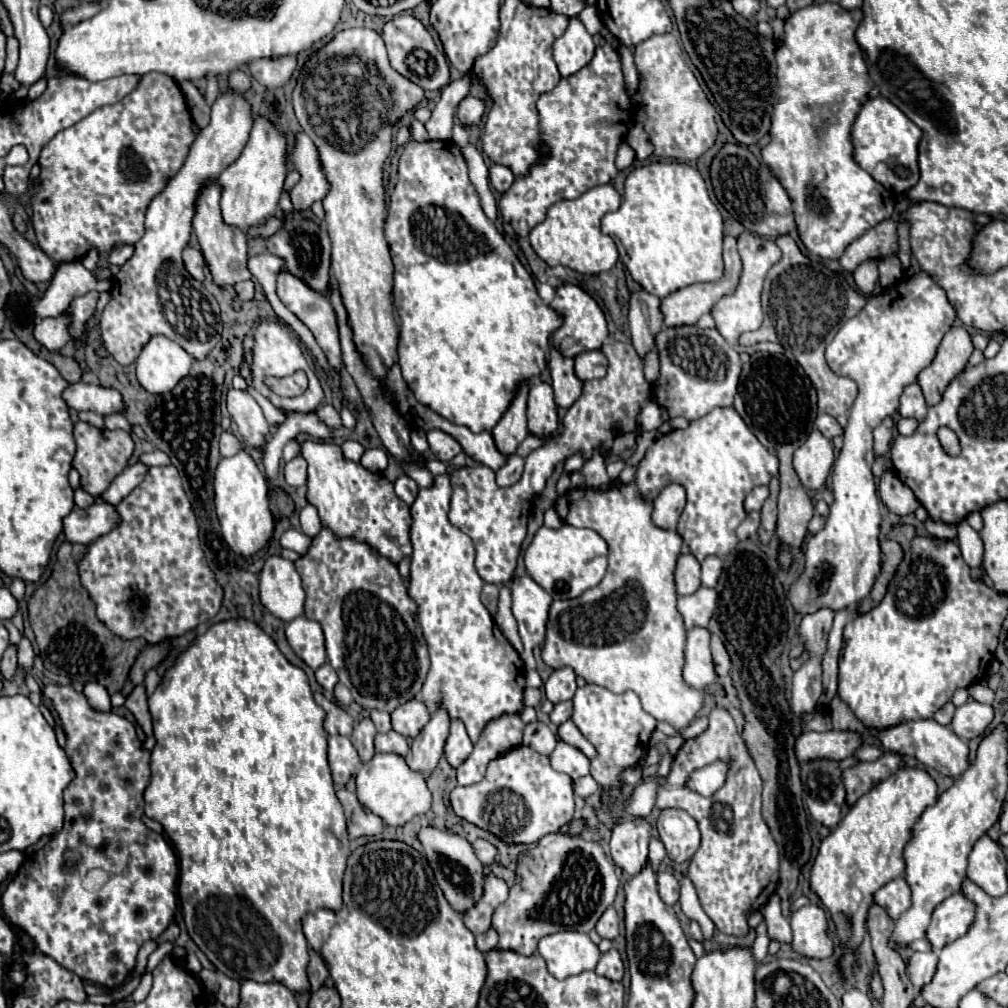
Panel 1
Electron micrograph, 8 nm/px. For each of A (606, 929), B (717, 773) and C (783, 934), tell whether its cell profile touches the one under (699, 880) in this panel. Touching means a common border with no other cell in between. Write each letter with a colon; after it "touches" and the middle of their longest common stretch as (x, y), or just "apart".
A: apart
B: touches (704, 765)
C: touches (766, 901)

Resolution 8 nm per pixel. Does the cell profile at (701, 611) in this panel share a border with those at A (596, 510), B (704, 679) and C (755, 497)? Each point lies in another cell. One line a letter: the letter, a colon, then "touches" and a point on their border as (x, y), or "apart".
A: touches (680, 614)
B: touches (696, 626)
C: apart

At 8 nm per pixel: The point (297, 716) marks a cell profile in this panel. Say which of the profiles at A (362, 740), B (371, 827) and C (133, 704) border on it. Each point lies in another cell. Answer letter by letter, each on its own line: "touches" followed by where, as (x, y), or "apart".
A: apart
B: touches (344, 815)
C: touches (150, 716)

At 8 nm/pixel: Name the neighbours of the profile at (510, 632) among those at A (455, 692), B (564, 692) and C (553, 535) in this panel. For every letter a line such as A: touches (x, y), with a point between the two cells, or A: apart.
A: touches (506, 637)
B: apart
C: apart

